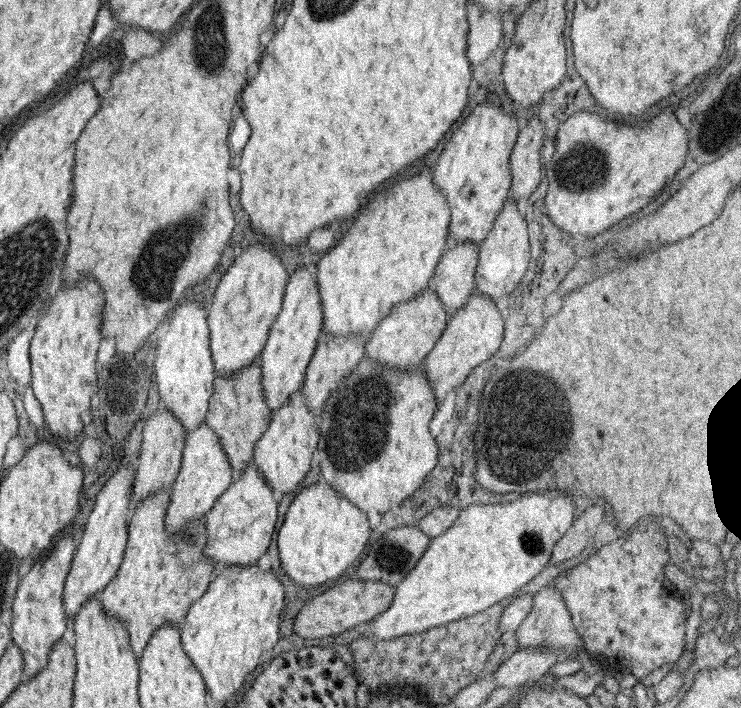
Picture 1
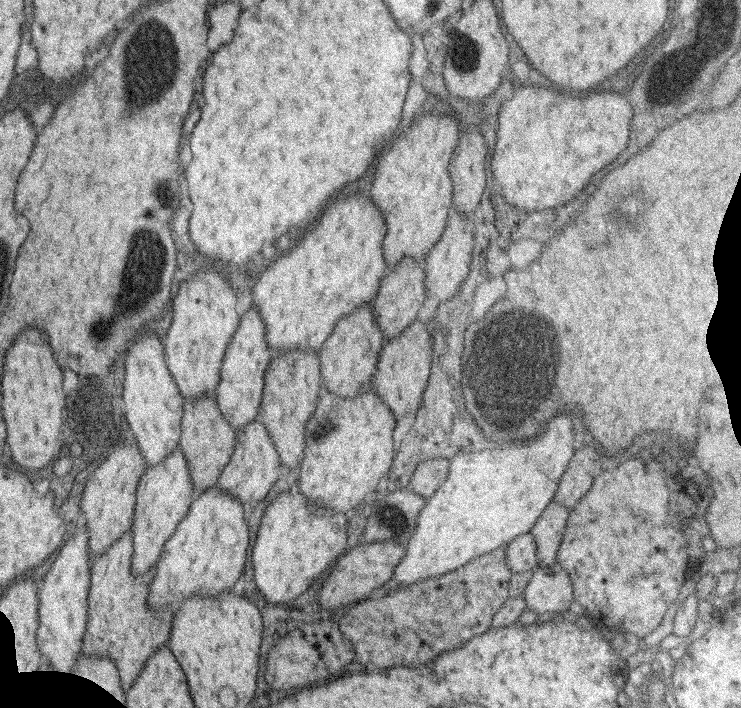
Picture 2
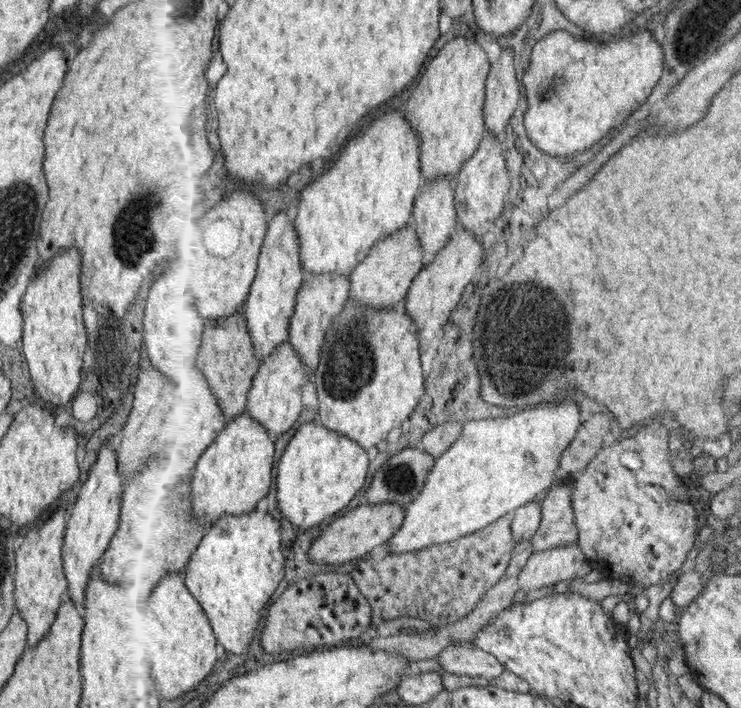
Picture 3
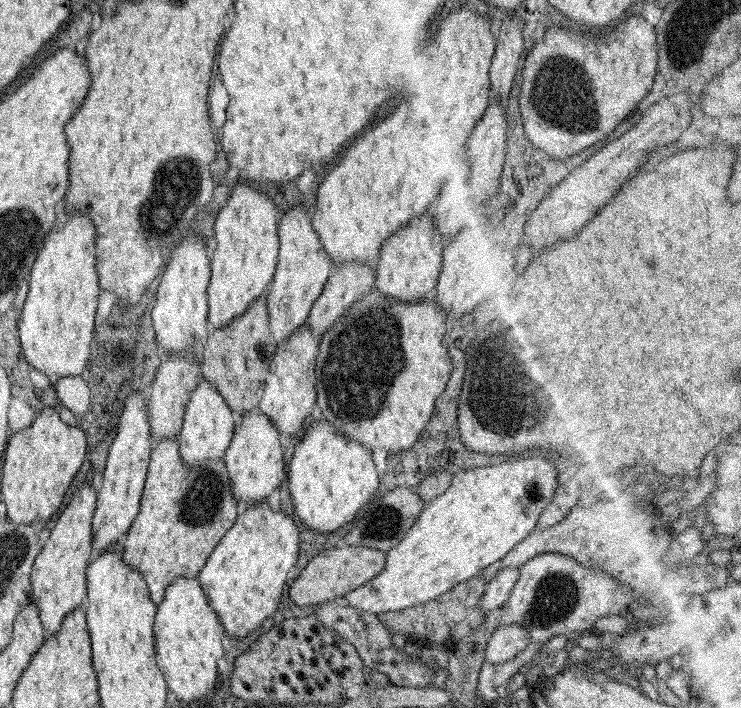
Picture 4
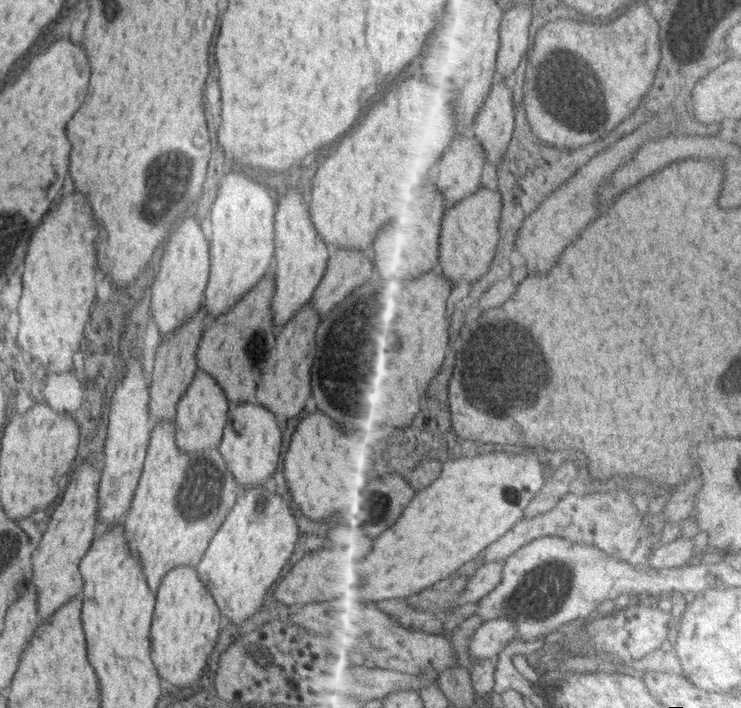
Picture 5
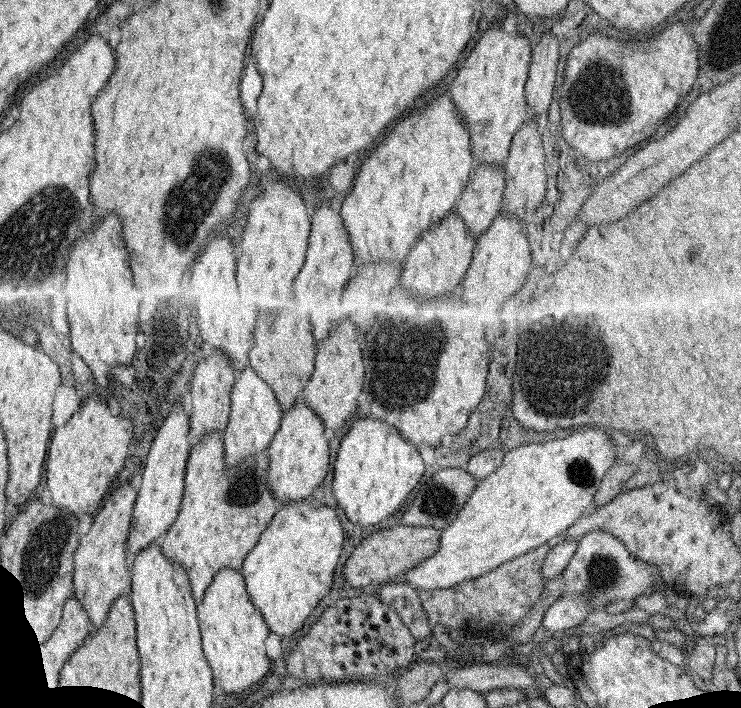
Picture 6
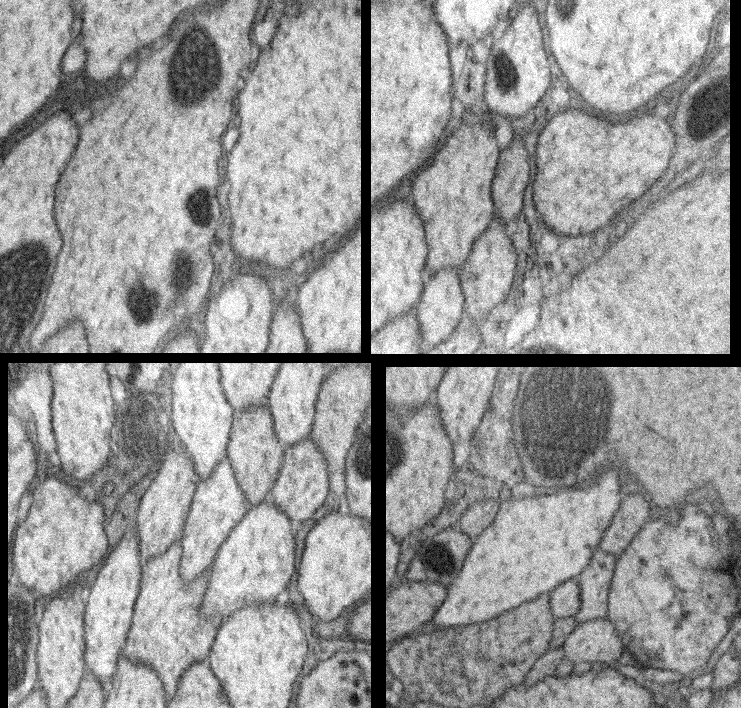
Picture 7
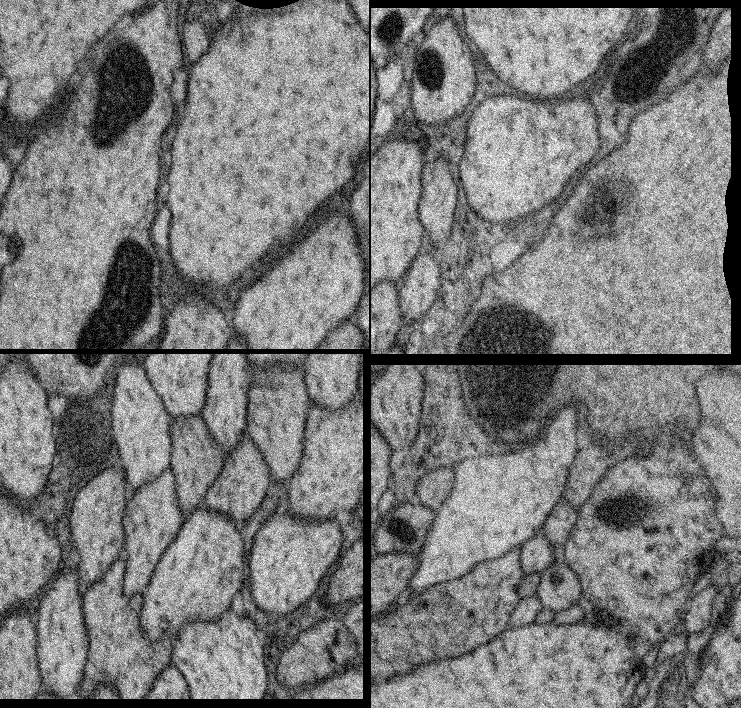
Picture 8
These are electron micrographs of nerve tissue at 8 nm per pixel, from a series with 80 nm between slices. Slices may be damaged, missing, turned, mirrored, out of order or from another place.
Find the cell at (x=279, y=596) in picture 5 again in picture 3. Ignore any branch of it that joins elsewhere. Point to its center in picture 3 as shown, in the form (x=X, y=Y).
(x=353, y=536)

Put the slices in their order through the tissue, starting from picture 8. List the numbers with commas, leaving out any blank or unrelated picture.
8, 2, 7, 3, 1, 6, 4, 5

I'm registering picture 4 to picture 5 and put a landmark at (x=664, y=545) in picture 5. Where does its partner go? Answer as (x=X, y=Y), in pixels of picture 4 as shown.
(x=656, y=547)

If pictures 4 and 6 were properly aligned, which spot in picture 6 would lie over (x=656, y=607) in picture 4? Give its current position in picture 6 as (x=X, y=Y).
(x=698, y=589)

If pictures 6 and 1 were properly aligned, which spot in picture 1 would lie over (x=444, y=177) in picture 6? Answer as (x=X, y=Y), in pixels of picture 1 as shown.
(x=425, y=236)

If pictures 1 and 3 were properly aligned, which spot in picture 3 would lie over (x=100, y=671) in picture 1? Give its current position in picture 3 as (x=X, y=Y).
(x=106, y=622)

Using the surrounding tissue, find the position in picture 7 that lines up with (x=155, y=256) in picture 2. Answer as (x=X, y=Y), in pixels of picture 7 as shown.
(x=192, y=272)

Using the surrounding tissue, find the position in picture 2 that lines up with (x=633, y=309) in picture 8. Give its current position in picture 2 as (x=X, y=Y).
(x=655, y=313)

